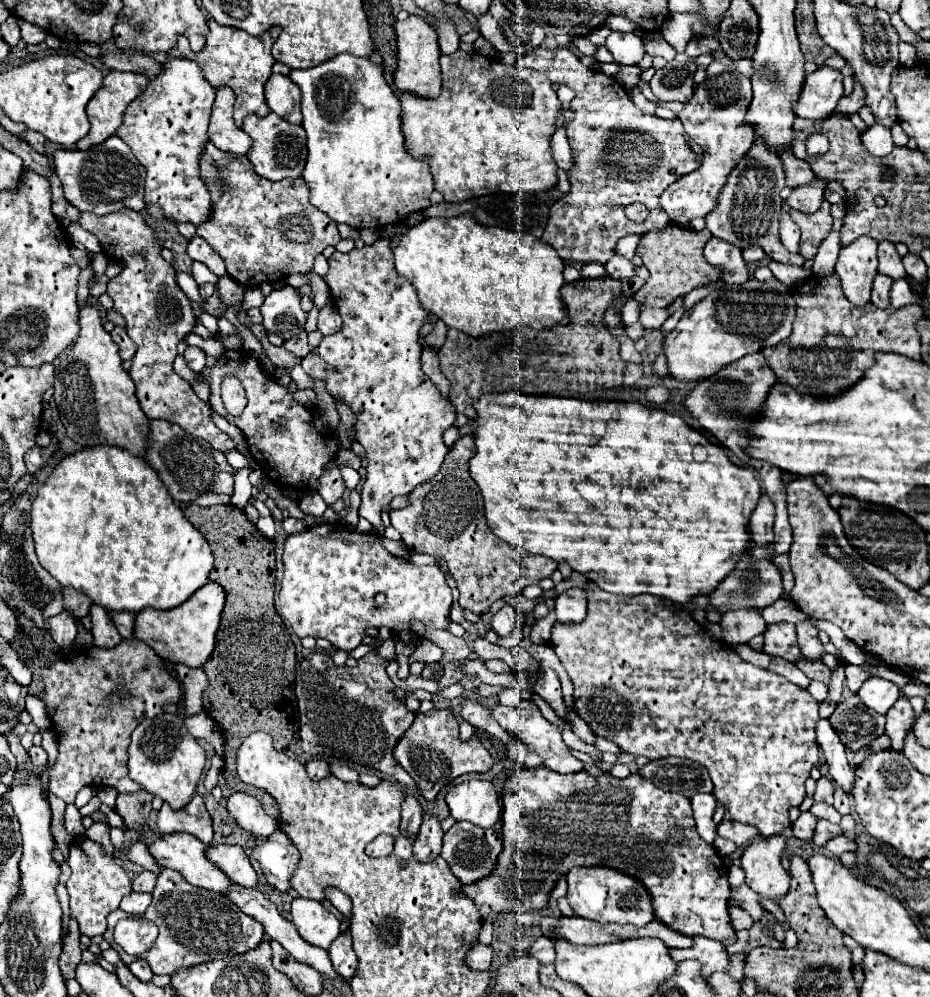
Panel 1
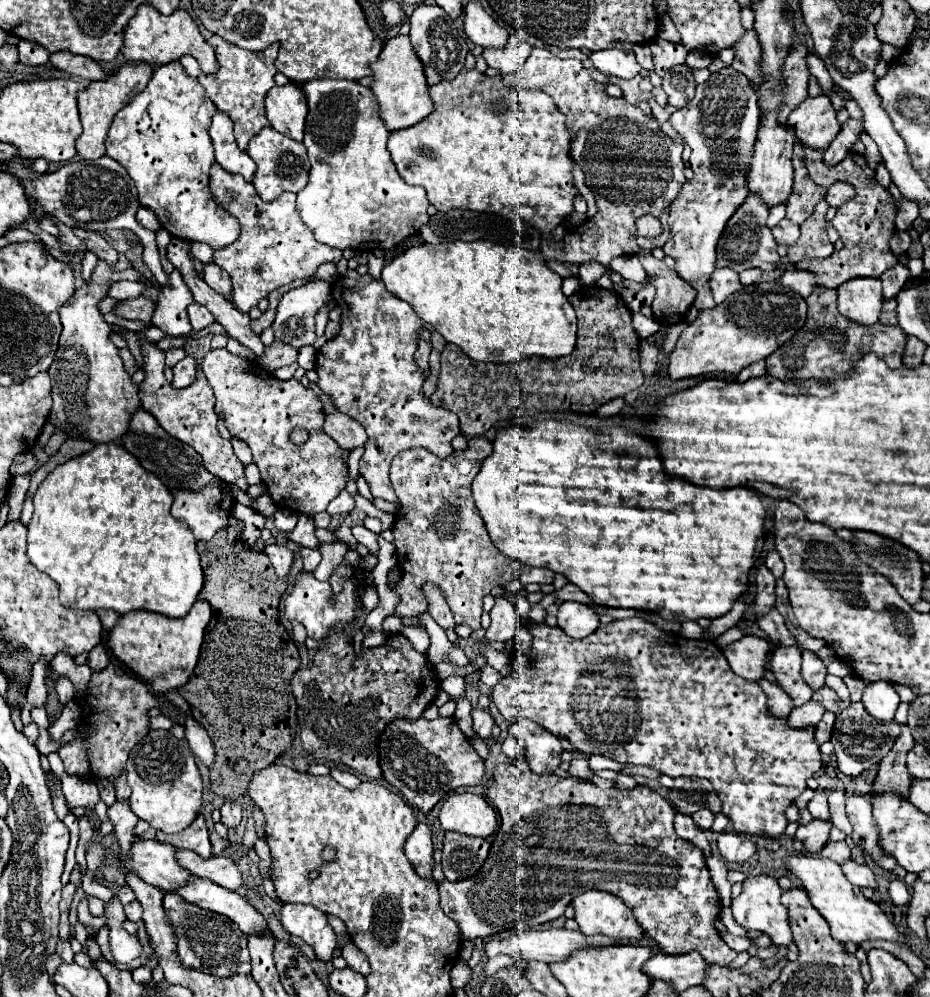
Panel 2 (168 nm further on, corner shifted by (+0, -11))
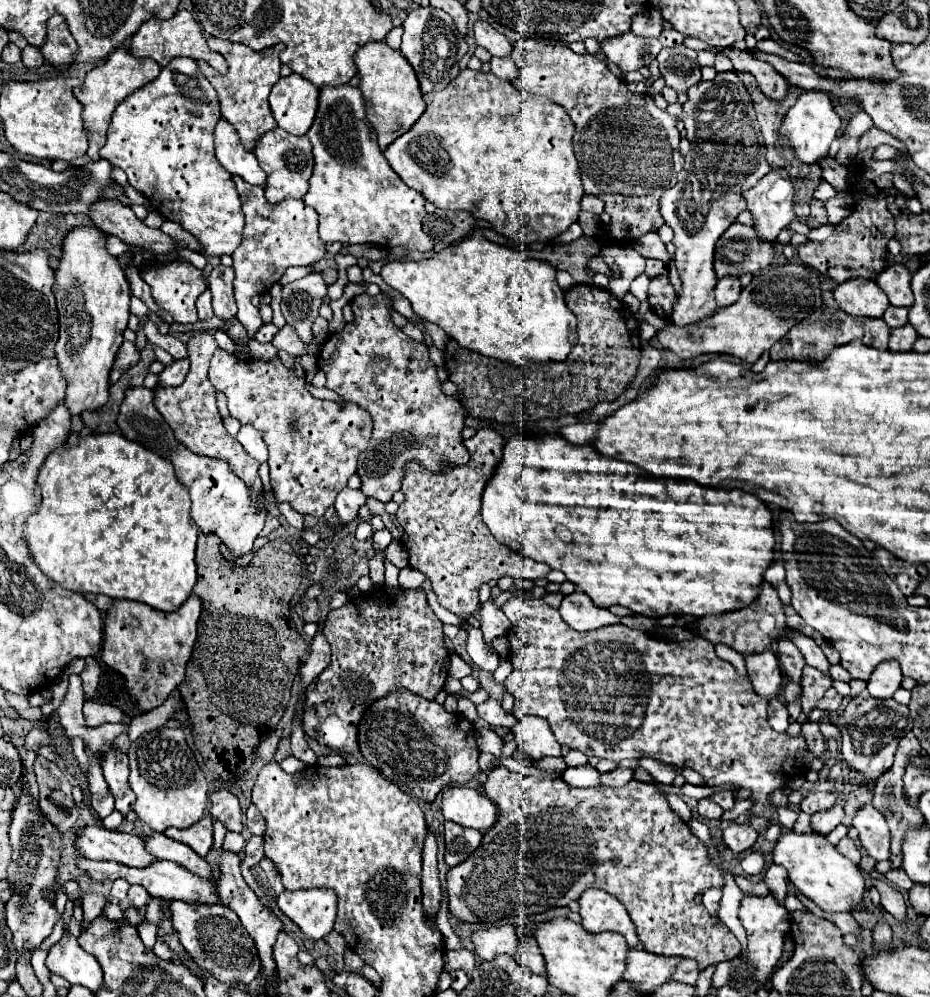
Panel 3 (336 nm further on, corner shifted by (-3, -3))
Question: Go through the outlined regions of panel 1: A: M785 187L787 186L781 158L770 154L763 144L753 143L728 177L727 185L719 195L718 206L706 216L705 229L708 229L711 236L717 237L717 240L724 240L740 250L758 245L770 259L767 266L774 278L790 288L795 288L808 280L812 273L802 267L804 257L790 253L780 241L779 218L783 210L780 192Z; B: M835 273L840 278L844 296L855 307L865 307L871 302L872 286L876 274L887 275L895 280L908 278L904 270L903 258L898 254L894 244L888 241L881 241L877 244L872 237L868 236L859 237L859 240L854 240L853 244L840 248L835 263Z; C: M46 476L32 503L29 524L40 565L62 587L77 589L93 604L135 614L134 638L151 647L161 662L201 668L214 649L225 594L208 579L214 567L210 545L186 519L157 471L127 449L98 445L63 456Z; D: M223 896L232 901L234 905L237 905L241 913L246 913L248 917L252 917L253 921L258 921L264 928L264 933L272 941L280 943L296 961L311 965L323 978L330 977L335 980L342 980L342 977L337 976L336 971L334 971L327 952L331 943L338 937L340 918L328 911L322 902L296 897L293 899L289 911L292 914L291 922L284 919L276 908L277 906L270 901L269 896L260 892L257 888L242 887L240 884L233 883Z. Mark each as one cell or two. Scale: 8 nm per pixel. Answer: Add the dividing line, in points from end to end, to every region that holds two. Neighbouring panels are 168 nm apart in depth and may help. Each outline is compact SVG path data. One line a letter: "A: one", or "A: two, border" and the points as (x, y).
A: two, border (770, 260), (786, 264), (801, 266)
B: two, border (877, 244), (877, 271), (879, 273)
C: two, border (209, 581), (173, 608), (158, 609), (145, 606), (135, 614)
D: two, border (290, 922), (302, 939), (326, 950)

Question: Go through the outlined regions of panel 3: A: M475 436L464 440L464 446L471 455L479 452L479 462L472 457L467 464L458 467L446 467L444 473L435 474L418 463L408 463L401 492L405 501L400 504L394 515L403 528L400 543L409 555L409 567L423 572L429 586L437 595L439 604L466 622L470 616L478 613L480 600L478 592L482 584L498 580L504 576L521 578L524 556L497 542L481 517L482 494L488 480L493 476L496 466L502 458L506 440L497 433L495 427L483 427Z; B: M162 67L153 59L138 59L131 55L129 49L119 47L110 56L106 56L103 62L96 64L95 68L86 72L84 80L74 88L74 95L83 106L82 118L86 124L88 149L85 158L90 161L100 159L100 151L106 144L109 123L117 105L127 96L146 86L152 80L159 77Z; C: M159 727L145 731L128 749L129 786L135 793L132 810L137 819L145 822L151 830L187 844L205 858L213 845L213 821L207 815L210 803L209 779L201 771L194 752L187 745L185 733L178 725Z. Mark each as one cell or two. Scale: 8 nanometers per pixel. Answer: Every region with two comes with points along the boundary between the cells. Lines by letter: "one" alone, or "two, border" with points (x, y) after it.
A: one
B: one
C: two, border (206, 815), (203, 815), (185, 828), (170, 826), (165, 832)

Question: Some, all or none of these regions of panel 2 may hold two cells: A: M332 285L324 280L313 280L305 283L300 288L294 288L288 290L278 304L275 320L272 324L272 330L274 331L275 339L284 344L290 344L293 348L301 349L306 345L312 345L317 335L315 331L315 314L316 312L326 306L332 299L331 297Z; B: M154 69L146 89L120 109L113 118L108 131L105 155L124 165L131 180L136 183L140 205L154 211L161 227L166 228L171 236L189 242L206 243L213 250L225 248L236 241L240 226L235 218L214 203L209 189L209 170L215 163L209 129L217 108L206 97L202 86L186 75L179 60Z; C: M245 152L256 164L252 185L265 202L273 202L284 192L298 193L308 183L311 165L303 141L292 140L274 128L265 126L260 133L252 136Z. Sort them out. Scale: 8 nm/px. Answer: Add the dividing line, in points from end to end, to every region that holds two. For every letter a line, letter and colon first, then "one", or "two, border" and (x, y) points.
A: one
B: one
C: one

